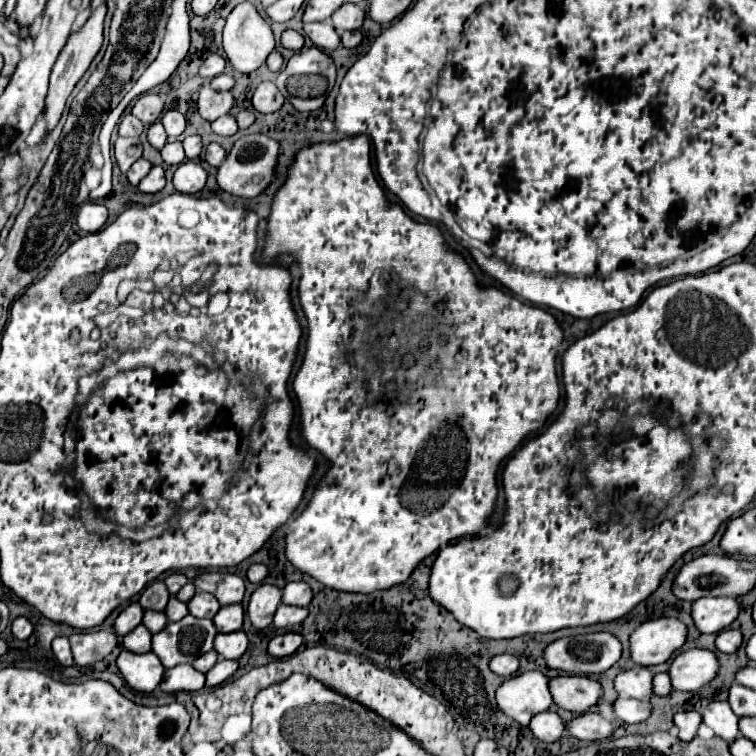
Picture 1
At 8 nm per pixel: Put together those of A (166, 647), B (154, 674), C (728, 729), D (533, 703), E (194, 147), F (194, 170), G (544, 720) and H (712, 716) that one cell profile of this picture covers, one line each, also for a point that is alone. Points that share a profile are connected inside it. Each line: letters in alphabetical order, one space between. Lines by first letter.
A
B
C H
D
E
F
G

